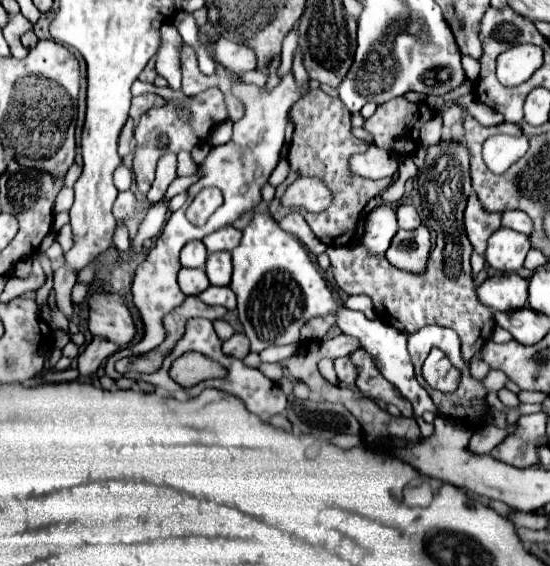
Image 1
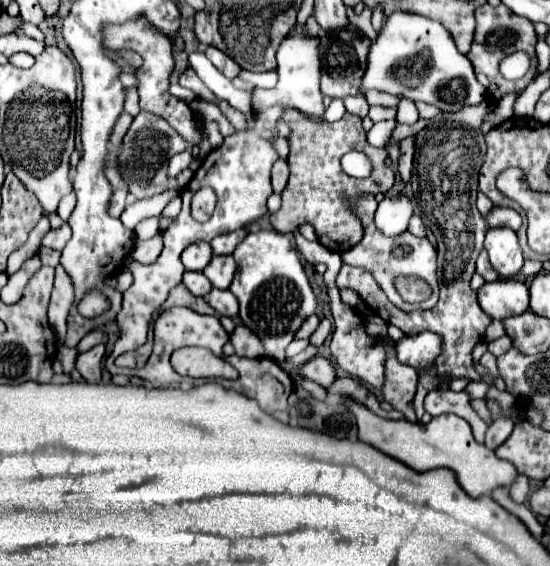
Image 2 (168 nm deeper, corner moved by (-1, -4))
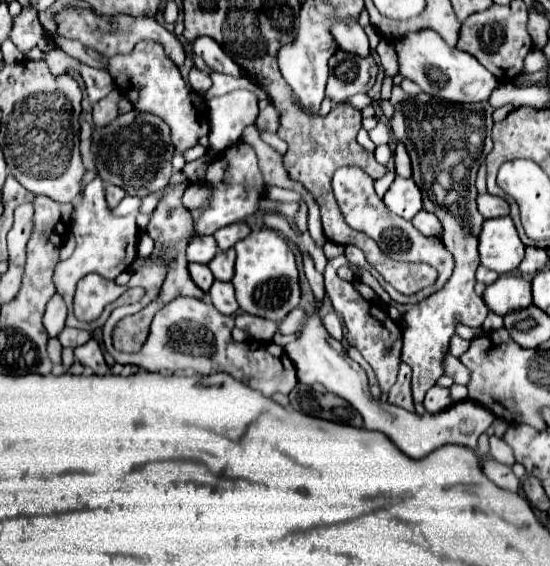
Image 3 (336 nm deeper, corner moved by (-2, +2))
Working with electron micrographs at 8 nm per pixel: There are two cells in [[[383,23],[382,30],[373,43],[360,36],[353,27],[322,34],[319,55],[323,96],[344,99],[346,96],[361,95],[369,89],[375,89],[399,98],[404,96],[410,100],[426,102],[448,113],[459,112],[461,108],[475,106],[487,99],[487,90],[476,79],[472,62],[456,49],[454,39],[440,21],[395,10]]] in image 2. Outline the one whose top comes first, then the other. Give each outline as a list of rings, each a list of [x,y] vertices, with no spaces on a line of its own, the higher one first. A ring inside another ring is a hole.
[[[395,10],[383,23],[377,39],[369,48],[368,66],[361,84],[363,93],[369,89],[380,90],[399,98],[404,96],[410,100],[426,102],[448,113],[459,112],[461,108],[475,106],[487,99],[487,90],[476,79],[472,62],[456,49],[454,39],[440,21]]]
[[[353,27],[322,34],[319,55],[321,57],[321,91],[323,96],[329,96],[331,99],[344,99],[346,96],[363,94],[361,84],[368,66],[370,47],[370,41],[360,36]]]

